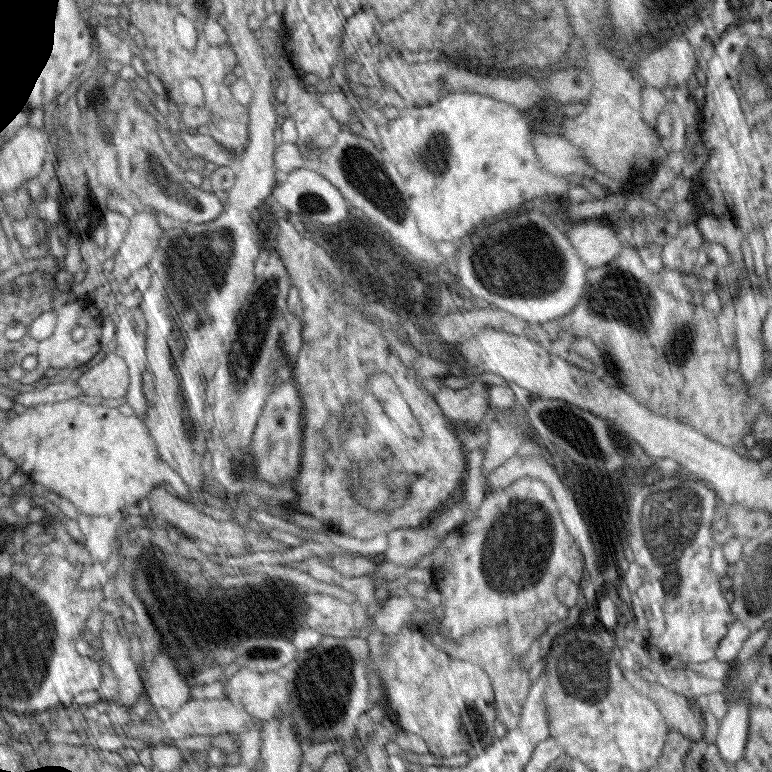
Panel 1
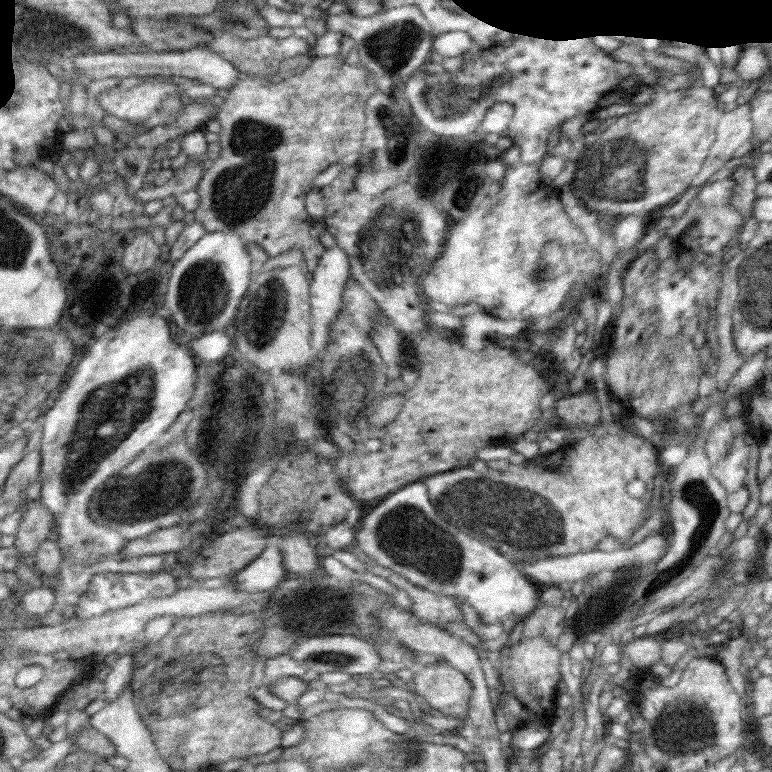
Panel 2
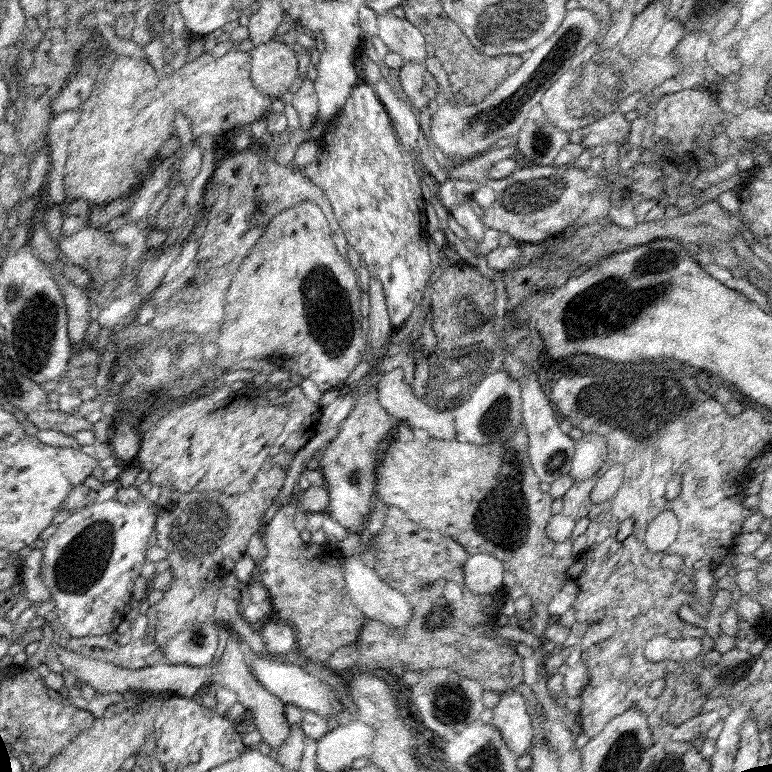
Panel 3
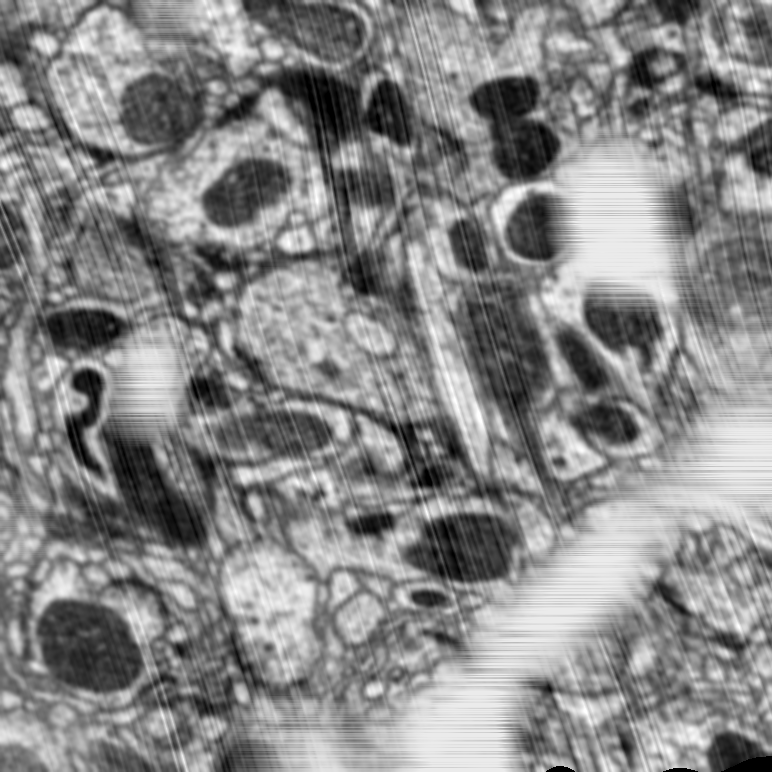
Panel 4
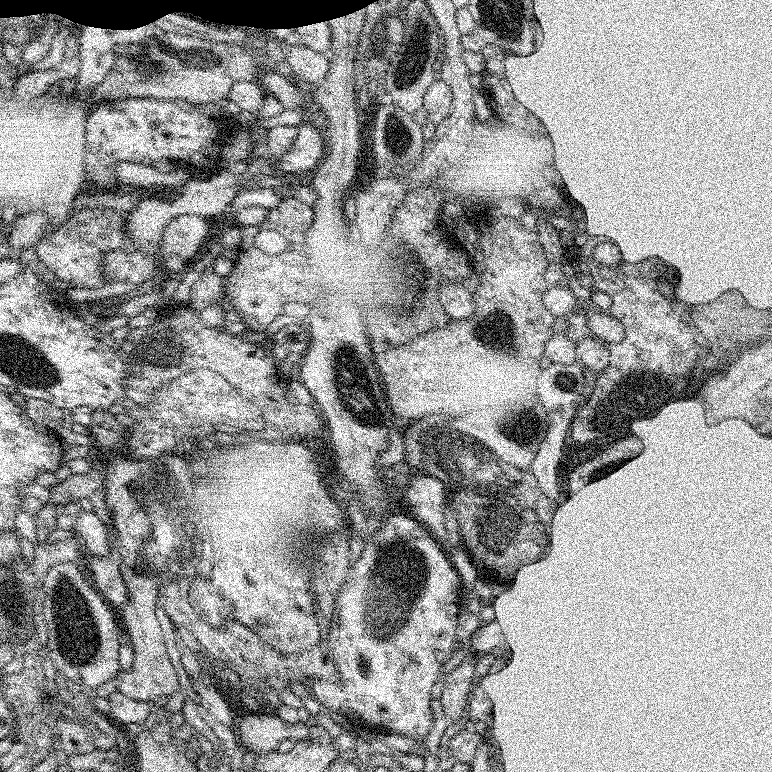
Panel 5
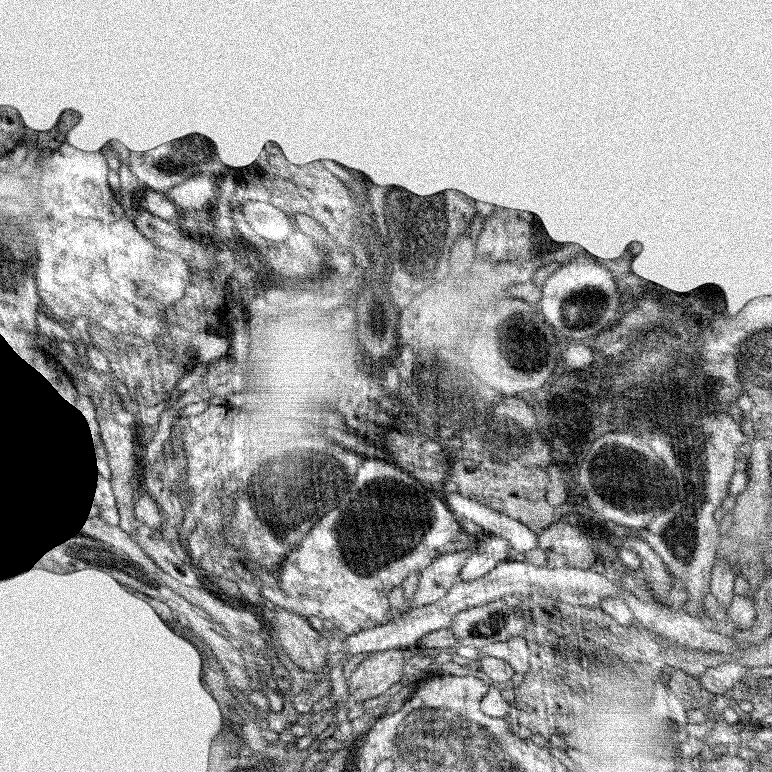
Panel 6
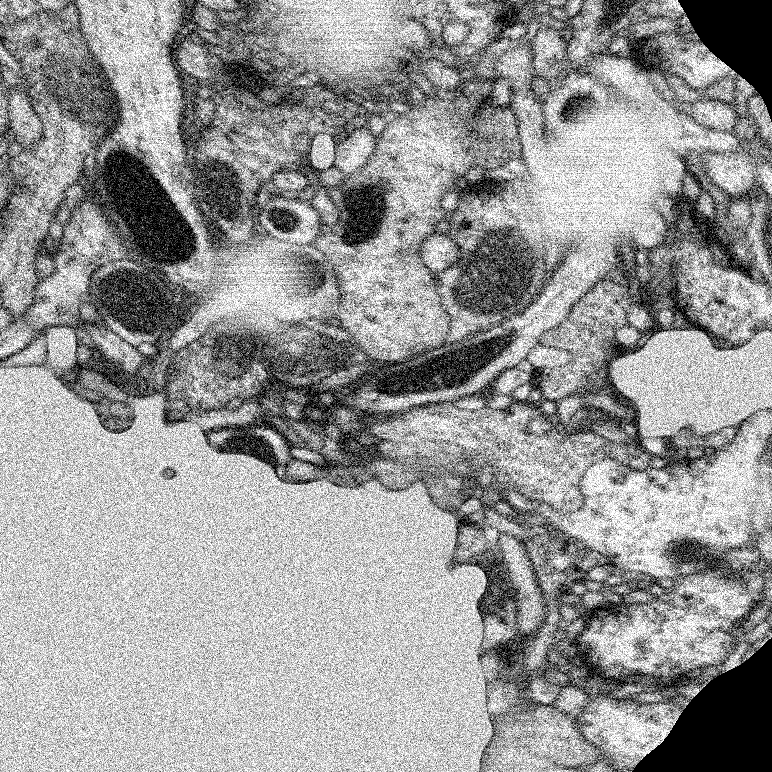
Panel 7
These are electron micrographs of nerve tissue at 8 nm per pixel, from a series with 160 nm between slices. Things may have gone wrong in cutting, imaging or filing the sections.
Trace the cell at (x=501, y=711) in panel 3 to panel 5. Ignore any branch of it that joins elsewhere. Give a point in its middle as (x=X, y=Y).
(x=437, y=101)

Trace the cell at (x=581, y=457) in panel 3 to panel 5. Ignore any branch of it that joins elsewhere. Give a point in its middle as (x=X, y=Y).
(x=589, y=355)

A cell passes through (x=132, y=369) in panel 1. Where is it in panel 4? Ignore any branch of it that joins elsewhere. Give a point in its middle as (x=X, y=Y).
(x=425, y=597)

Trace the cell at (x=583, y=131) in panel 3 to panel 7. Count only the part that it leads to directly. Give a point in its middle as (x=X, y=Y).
(x=74, y=99)

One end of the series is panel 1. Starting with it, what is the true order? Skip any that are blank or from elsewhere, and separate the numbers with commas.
1, 4, 2, 6, 7, 5, 3

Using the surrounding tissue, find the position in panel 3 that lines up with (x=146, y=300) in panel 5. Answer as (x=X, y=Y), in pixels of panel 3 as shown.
(x=193, y=582)

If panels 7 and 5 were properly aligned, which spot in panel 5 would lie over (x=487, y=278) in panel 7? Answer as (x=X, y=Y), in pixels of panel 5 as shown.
(x=399, y=299)

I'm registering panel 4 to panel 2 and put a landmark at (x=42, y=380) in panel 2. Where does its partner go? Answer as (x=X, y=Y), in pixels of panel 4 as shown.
(x=705, y=292)

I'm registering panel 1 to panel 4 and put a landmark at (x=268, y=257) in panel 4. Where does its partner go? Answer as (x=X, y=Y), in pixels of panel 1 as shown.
(x=472, y=510)

